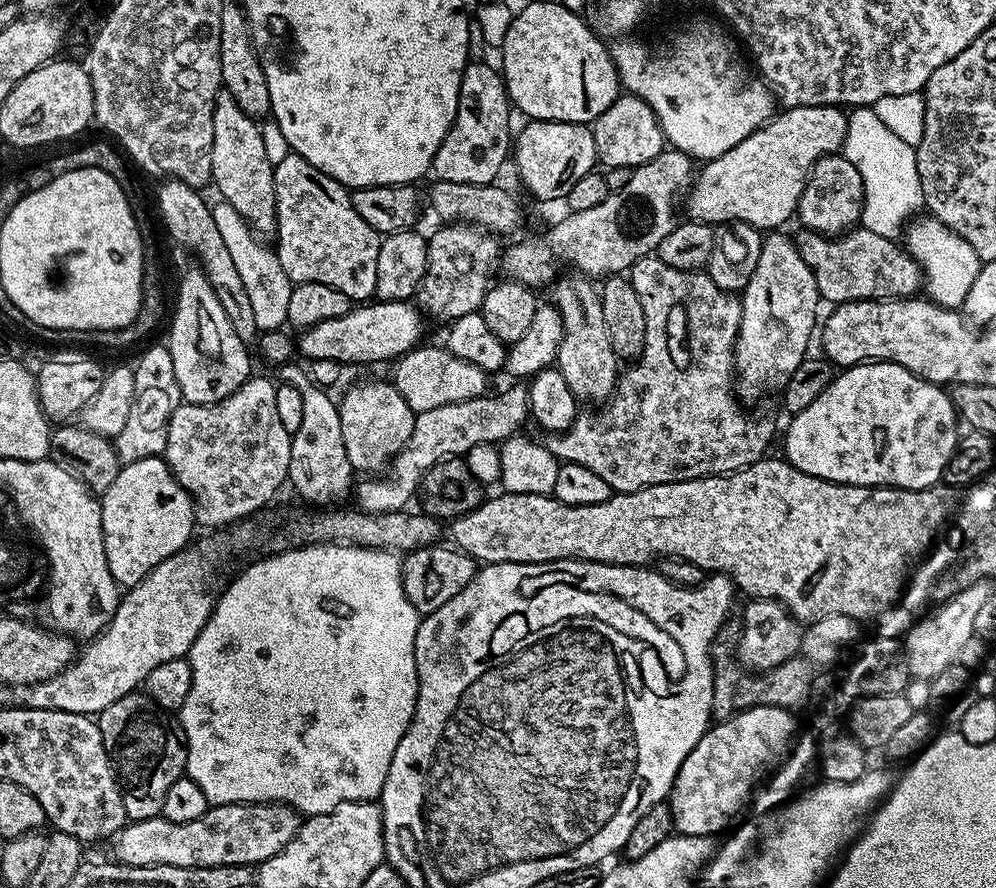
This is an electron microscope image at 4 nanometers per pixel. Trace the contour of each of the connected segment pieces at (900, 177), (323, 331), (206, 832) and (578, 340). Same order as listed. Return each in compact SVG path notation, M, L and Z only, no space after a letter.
M856 106L847 113L847 117L842 154L854 162L854 170L858 170L864 183L864 205L859 223L866 230L874 230L874 234L899 237L906 221L921 211L924 202L922 182L918 178L916 149L892 133L882 118L878 118L875 110Z
M402 300L364 302L342 318L329 318L327 322L318 322L318 326L303 329L299 333L300 340L298 336L298 352L308 362L330 359L343 366L376 364L379 360L392 362L421 343L423 322L422 313L415 303Z
M218 804L194 822L170 822L163 816L134 820L111 841L115 863L130 866L258 866L282 850L300 832L301 813L289 804Z
M583 274L571 275L561 275L550 288L551 303L559 310L564 327L554 364L560 369L562 378L566 378L566 386L570 386L577 401L600 400L599 402L604 402L616 388L618 359L613 347L610 346L610 335L606 332L606 323L600 305L601 293L589 277Z

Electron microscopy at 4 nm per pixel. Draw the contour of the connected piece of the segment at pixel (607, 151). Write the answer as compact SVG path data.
M621 94L616 101L591 125L594 146L596 147L596 159L605 169L630 168L634 169L650 162L660 152L665 151L666 141L664 131L660 129L658 118L642 98L631 94Z

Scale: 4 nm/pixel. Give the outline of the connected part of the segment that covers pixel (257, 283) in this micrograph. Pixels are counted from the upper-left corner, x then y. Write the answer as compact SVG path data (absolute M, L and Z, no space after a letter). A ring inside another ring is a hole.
M220 202L212 208L214 222L226 242L226 251L238 266L238 278L246 286L246 295L250 297L250 307L254 310L254 322L260 330L280 330L288 324L286 304L290 302L293 283L287 279L282 266L276 263L275 255L263 248L265 241L257 237L251 226L237 216L233 208Z

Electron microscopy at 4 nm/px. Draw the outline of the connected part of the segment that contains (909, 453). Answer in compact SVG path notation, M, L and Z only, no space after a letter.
M869 362L867 364L855 364L853 368L845 368L833 379L832 385L806 410L795 413L788 424L788 433L784 436L784 452L788 463L798 470L802 470L811 476L817 476L820 480L833 480L835 484L867 484L869 486L883 486L885 488L909 488L910 490L922 490L923 488L937 487L944 479L944 471L954 454L958 443L956 436L956 407L952 404L951 395L941 385L931 384L925 380L919 380L910 370L906 370L897 364L886 364L883 362Z

